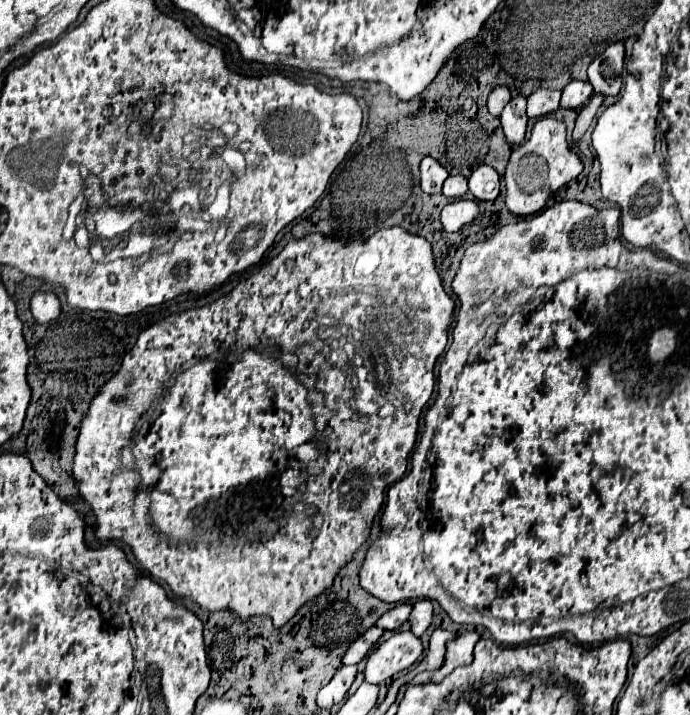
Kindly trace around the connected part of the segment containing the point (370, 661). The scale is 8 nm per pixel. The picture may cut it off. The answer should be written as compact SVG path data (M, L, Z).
M398 631L382 645L376 645L366 657L364 681L366 683L384 683L394 677L398 671L412 667L422 655L422 641L410 631Z

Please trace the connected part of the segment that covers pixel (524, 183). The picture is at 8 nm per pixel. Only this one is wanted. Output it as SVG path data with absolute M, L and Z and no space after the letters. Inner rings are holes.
M554 117L540 119L528 141L518 145L504 171L504 183L506 183L506 205L514 215L534 215L538 213L548 197L558 191L568 181L576 179L582 173L584 165L580 157L570 149L566 143L566 125Z

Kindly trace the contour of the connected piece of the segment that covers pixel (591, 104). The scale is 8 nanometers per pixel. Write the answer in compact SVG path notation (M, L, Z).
M594 93L594 95L590 97L590 101L584 105L584 109L580 111L580 115L578 115L578 119L576 119L576 127L574 127L574 133L572 133L574 141L578 141L578 139L584 135L584 131L590 127L590 123L592 123L592 119L596 117L602 101L604 101L604 95L602 95L602 93Z

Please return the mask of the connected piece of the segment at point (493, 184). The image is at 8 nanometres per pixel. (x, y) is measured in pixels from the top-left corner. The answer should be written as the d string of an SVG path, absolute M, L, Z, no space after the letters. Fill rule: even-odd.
M480 165L468 179L468 189L478 201L494 201L500 193L500 177L498 173L488 167Z

